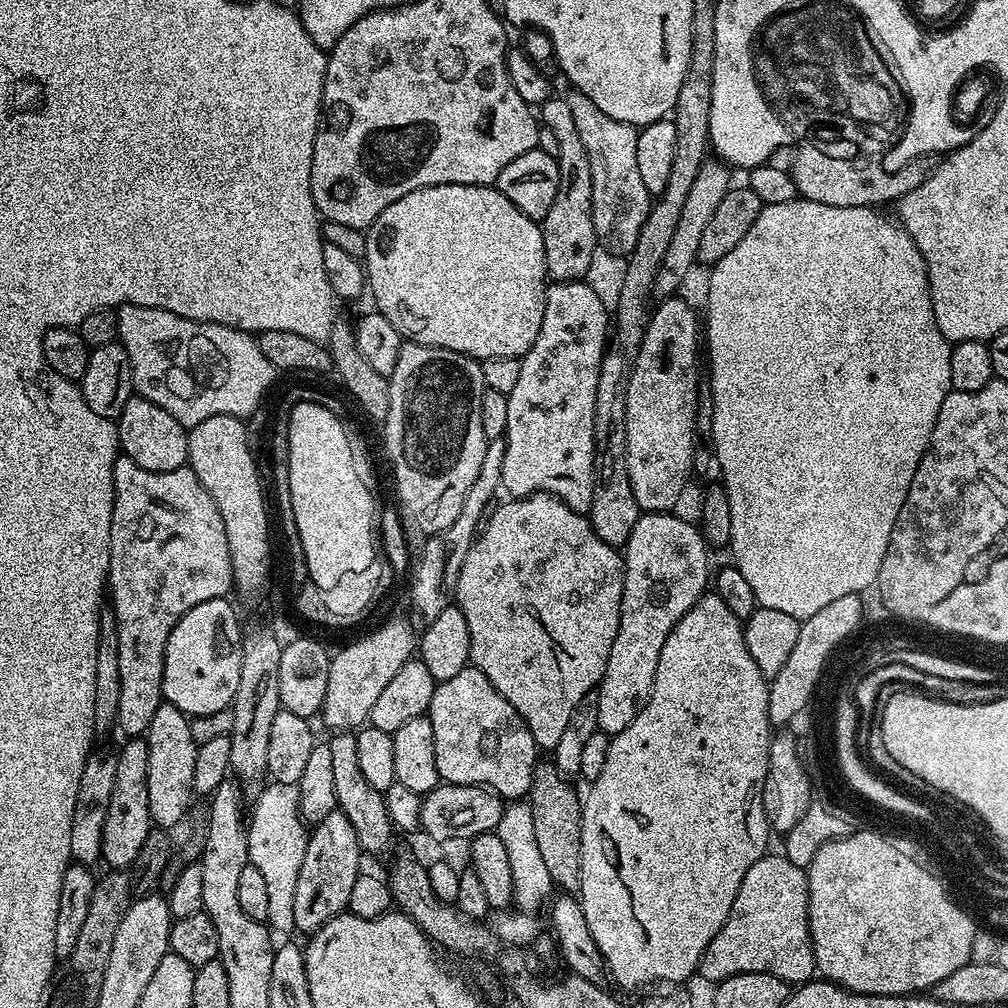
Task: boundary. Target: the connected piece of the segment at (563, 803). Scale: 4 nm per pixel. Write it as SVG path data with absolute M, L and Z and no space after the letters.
M550 762L539 763L531 780L528 803L533 815L534 838L541 851L542 862L555 887L568 894L580 888L581 870L581 810L583 803L571 784Z

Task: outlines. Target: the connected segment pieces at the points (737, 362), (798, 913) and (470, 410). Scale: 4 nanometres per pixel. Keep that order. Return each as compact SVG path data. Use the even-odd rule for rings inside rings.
M797 198L790 202L778 202L777 204L765 204L761 207L758 218L754 220L754 226L746 230L746 238L726 254L717 264L711 265L708 276L708 320L706 316L706 368L712 371L710 385L713 392L713 432L710 437L710 447L714 453L715 463L720 464L722 483L726 490L726 498L730 502L730 551L731 559L738 570L742 570L746 582L750 582L754 589L754 598L757 605L770 610L782 610L782 614L790 614L801 622L809 620L822 606L830 606L837 598L846 598L857 594L864 594L868 587L876 584L878 574L882 570L882 558L886 558L886 546L890 546L890 534L894 530L894 522L898 522L898 514L902 510L902 502L906 502L906 494L912 485L914 470L918 470L918 462L928 449L930 434L934 434L934 422L938 422L938 410L942 410L942 402L946 402L949 392L953 391L950 382L950 354L952 344L938 330L938 322L934 322L934 310L930 298L930 286L928 285L928 271L926 262L914 246L908 231L900 227L895 219L887 220L883 211L876 208L843 208L842 206L822 206L822 202L810 202L803 198Z
M765 854L761 860L754 862L754 866L750 866L750 870L746 870L746 878L742 878L742 886L734 898L734 906L730 906L730 914L726 918L722 930L718 930L718 934L714 934L710 946L705 950L704 956L700 960L699 975L704 975L706 979L712 980L711 982L719 982L738 974L761 972L762 974L774 974L774 978L782 978L790 986L799 986L807 984L809 980L817 975L818 969L816 967L816 959L814 958L814 950L812 949L812 935L808 925L808 873L805 869L794 866L794 862L790 862L784 855L772 855Z
M404 342L400 345L398 366L394 366L394 374L388 377L388 385L390 386L390 410L382 422L382 428L384 428L384 444L388 447L389 458L392 459L392 472L396 475L396 492L400 495L400 504L415 527L421 528L428 534L441 532L446 530L446 526L450 526L450 522L454 522L454 518L458 518L462 510L462 502L466 502L466 494L470 494L470 486L474 486L474 478L478 478L478 470L482 470L482 458L486 458L488 439L484 437L482 430L482 394L485 387L480 361L471 360L468 356L450 350Z

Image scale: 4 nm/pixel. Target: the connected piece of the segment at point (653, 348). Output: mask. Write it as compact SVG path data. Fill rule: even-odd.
M679 295L661 299L659 303L651 309L648 317L648 325L644 331L644 337L638 350L638 358L632 367L632 373L628 379L628 389L626 390L626 462L628 463L628 473L630 474L630 490L634 490L634 502L638 502L641 513L645 512L672 512L675 504L679 502L680 495L684 492L684 487L688 484L688 475L693 475L692 456L698 447L696 436L696 407L698 406L699 388L702 383L700 368L702 372L702 320L696 317L696 312L687 304L680 300Z

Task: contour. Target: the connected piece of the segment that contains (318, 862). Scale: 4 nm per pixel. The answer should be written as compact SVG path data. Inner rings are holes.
M338 810L326 814L322 822L318 822L308 832L308 845L302 858L302 866L298 870L298 882L294 886L294 928L298 933L311 934L317 932L330 918L345 911L350 902L350 889L362 875L360 868L362 853L360 843L354 834L354 826L350 826L350 818Z

